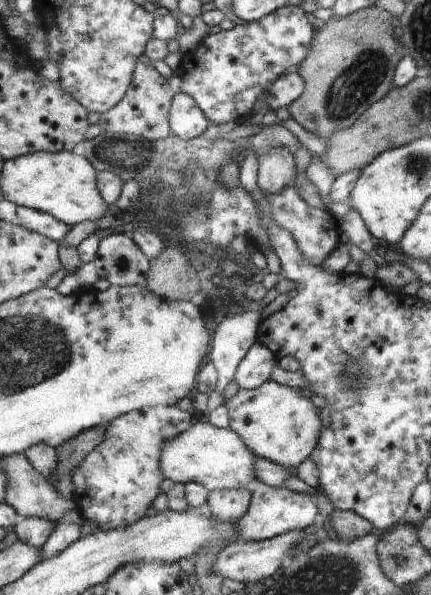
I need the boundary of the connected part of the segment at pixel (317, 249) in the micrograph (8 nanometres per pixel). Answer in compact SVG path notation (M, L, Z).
M292 180L292 182L290 182L282 192L278 192L278 194L264 195L268 206L272 208L270 218L272 218L280 228L284 228L290 232L294 240L296 240L296 244L298 244L302 256L304 256L310 264L321 267L322 262L328 258L330 252L340 243L340 235L342 233L341 224L332 212L308 206L308 204L302 200L302 196L300 196L298 188L294 185L294 181L295 180Z

